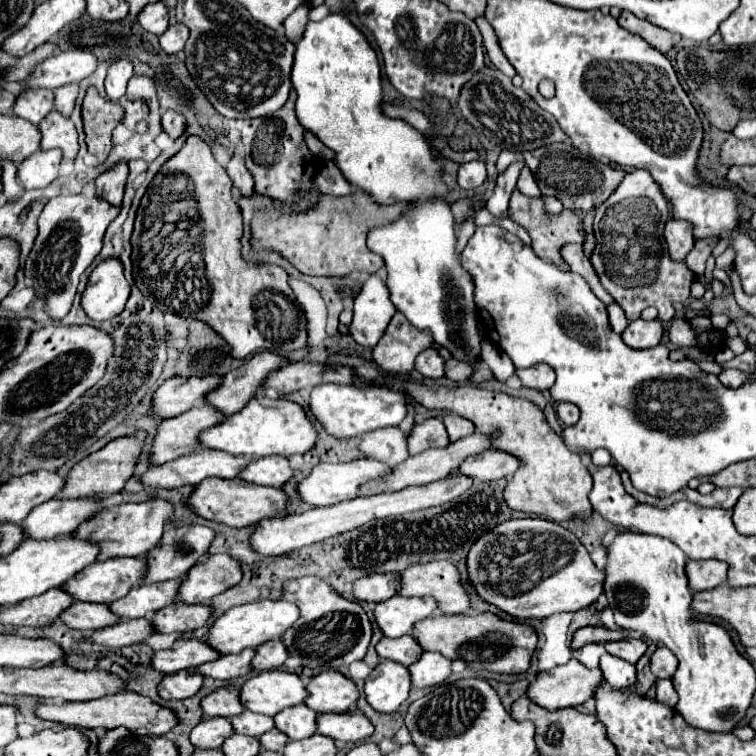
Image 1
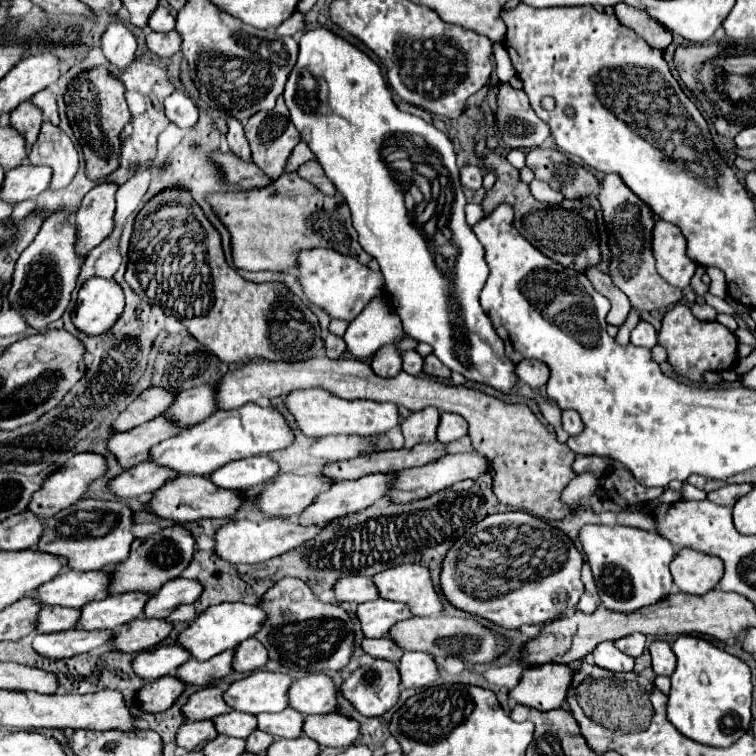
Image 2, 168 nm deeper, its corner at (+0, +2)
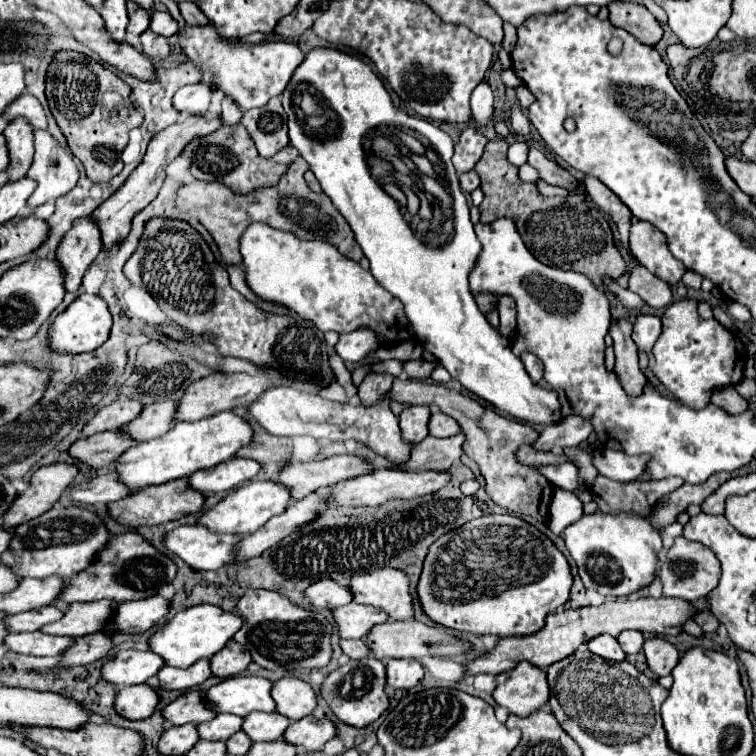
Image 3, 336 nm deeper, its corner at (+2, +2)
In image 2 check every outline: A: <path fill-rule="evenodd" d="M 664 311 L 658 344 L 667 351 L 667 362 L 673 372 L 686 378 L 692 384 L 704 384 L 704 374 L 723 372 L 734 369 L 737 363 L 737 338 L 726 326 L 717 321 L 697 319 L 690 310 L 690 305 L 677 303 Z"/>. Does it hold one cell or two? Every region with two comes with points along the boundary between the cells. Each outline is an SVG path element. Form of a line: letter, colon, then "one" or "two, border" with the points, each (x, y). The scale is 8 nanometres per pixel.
A: one

